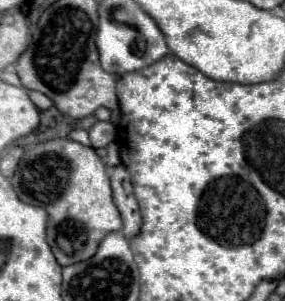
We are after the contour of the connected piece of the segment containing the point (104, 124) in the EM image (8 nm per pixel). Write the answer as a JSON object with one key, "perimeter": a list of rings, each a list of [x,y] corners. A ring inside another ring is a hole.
{"perimeter":[[[97,121],[97,123],[89,129],[91,145],[93,145],[95,149],[107,147],[111,141],[115,141],[115,133],[117,133],[115,123],[111,123],[111,121]]]}

